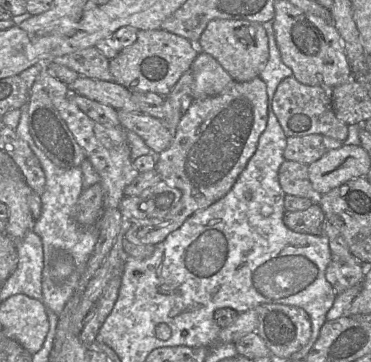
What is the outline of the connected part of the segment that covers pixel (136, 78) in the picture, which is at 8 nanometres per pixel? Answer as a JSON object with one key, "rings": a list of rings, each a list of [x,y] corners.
{"rings":[[[164,29],[138,30],[136,41],[110,59],[109,68],[113,80],[132,92],[154,92],[166,97],[200,52],[196,43]]]}

